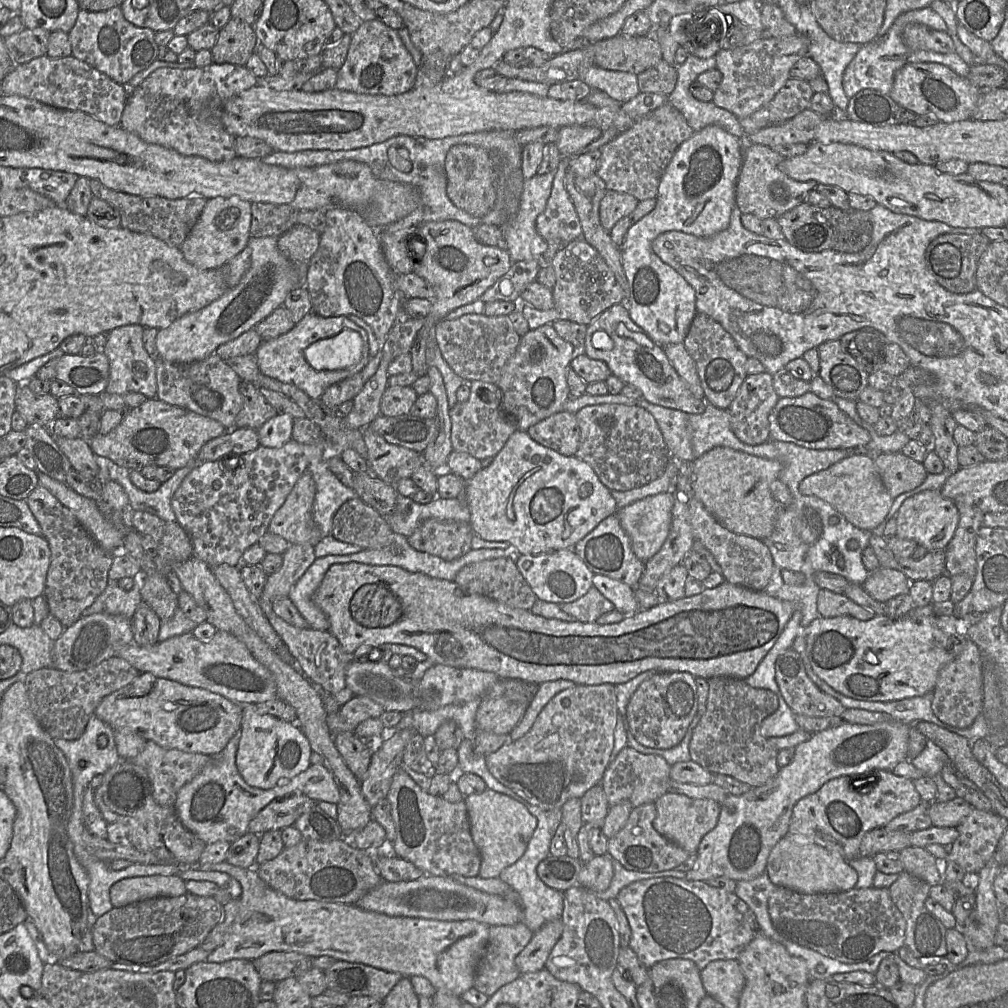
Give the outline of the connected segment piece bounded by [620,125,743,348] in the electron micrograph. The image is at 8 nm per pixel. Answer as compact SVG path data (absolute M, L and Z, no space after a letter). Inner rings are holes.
M719 126L695 132L674 153L658 187L655 208L630 227L621 248L628 280L626 301L631 319L659 346L684 343L697 314L693 287L652 250L652 242L668 231L710 237L730 224L735 206L736 182L743 160L740 138Z

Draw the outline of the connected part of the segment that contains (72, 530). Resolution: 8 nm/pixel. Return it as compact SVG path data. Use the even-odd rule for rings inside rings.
M38 485L26 502L39 523L42 536L48 542L51 552L43 596L49 613L64 627L69 627L105 590L114 555L102 549L72 511L43 486Z

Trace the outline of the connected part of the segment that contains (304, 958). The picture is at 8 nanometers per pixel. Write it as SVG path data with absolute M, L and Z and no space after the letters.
M272 951L252 960L263 981L278 983L289 977L299 977L312 968L312 957L298 952Z

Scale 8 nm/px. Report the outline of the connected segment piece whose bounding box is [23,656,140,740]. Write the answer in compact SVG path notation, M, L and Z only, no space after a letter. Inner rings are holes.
M113 656L96 666L75 672L55 668L34 670L23 678L29 706L42 726L54 739L75 740L81 737L89 718L101 700L114 691L130 684L140 672L121 657Z

